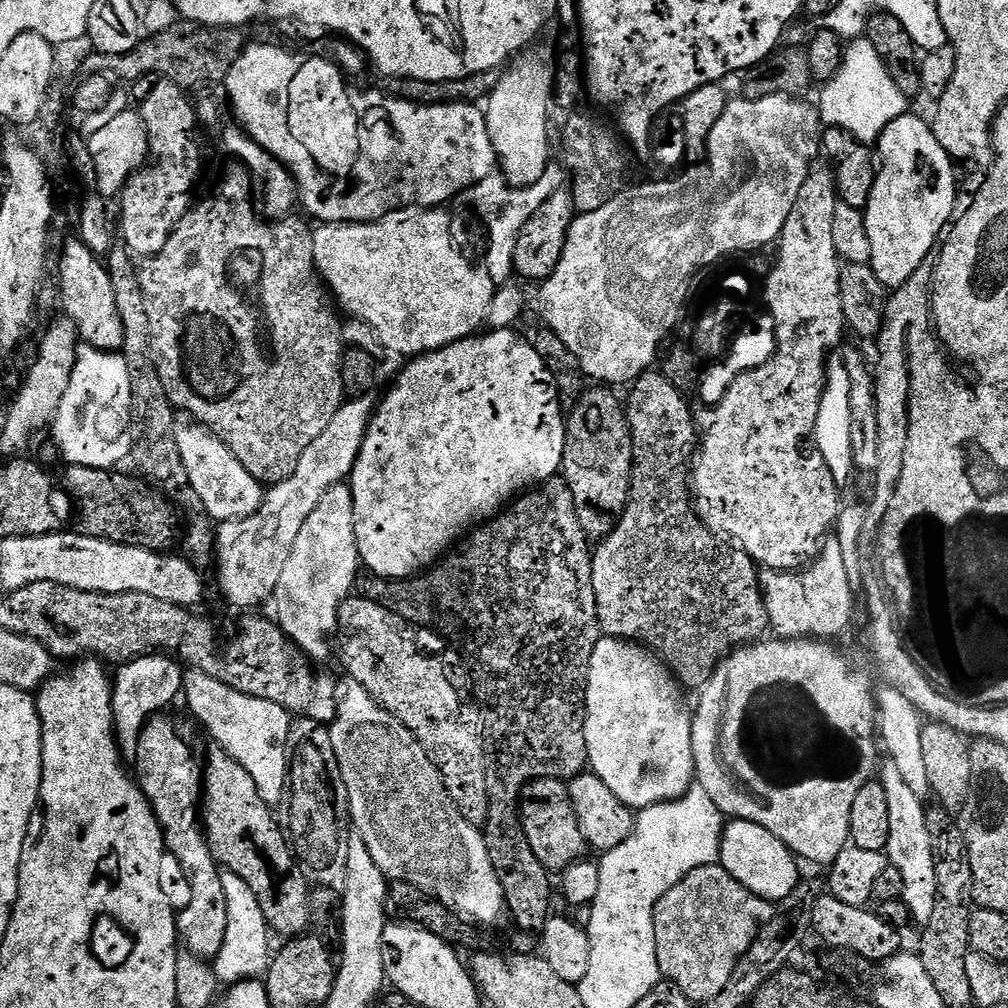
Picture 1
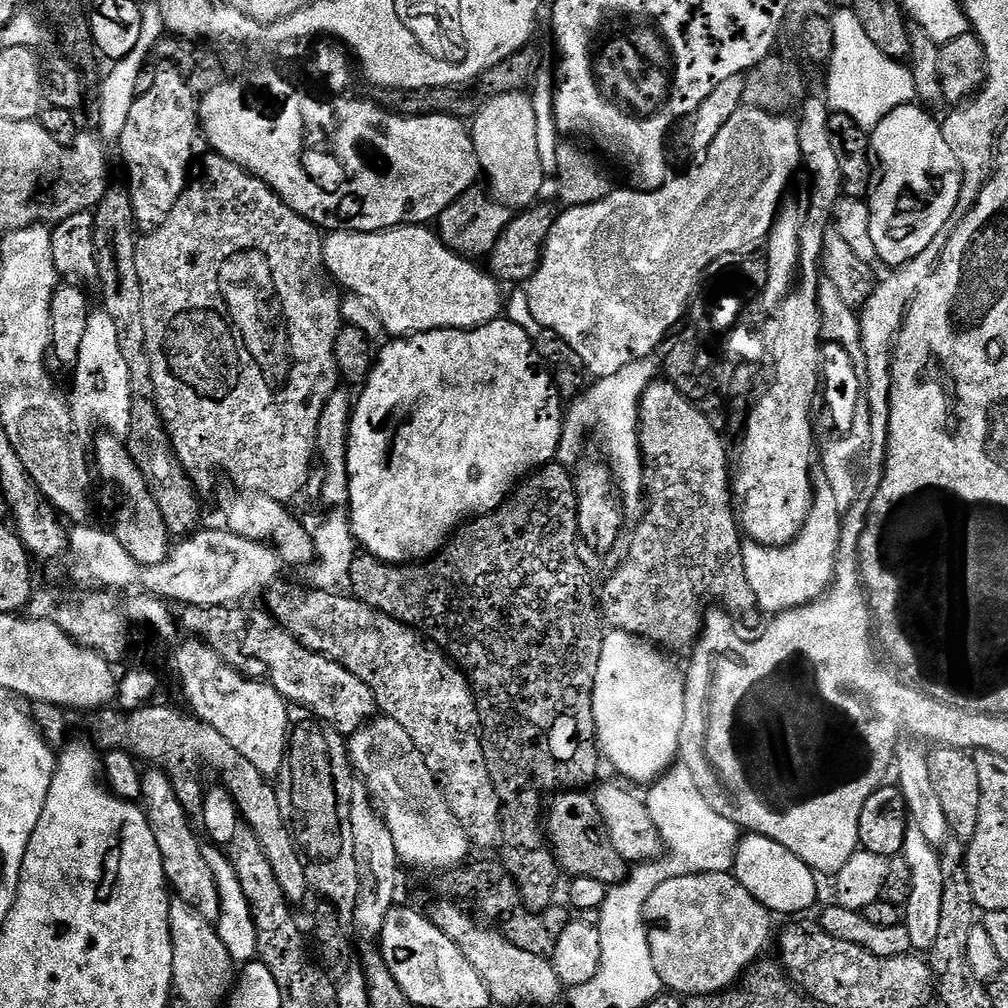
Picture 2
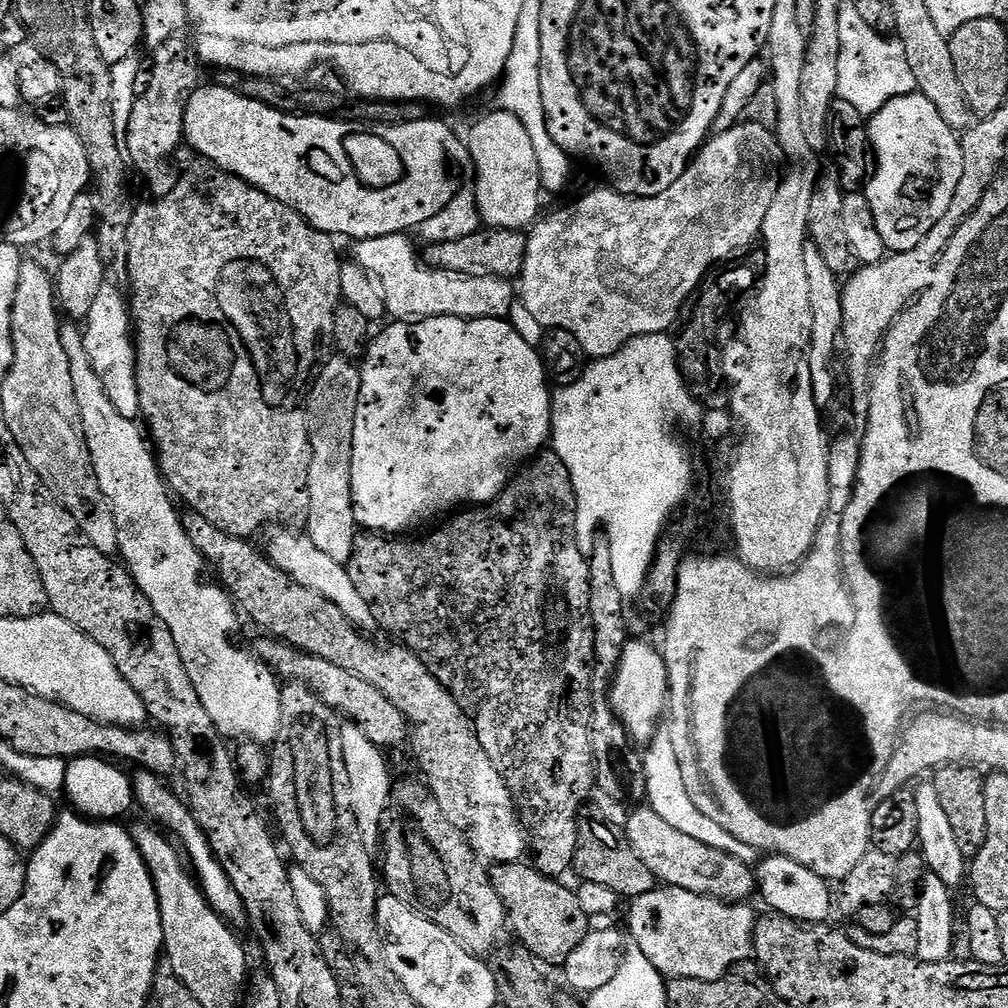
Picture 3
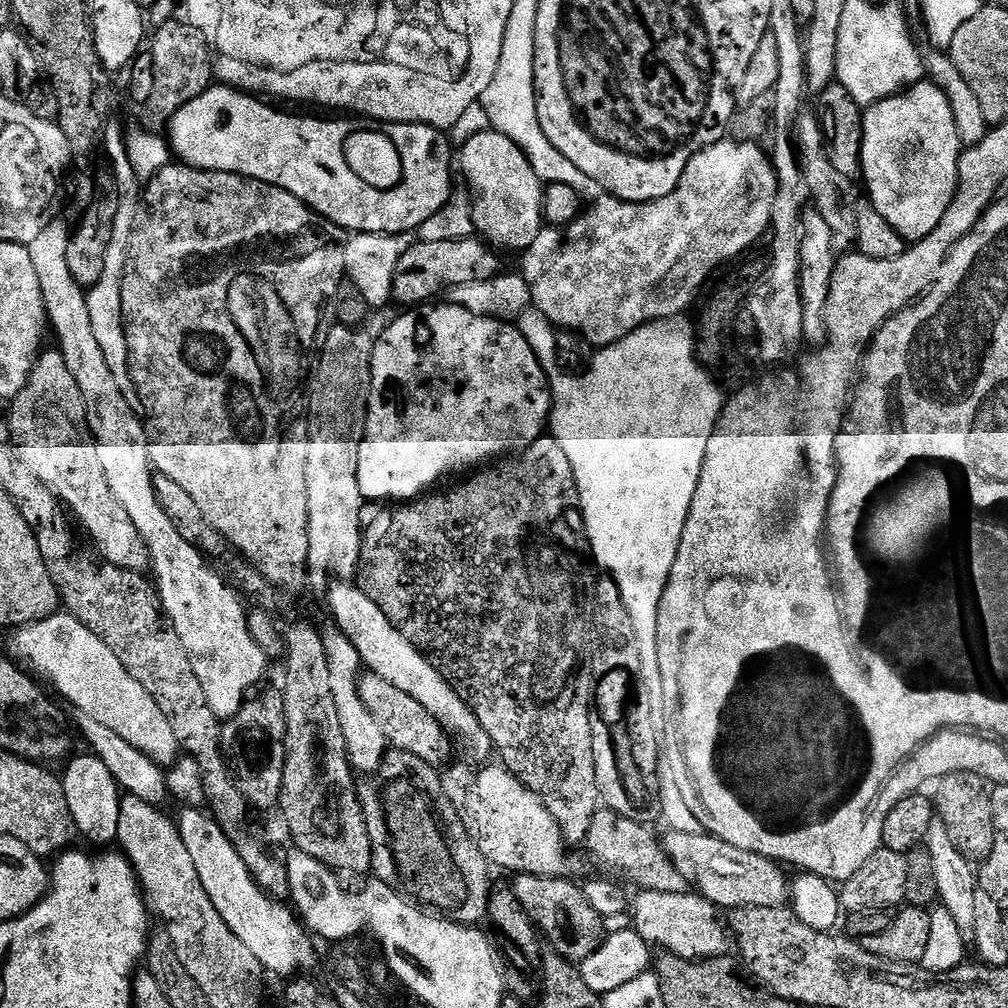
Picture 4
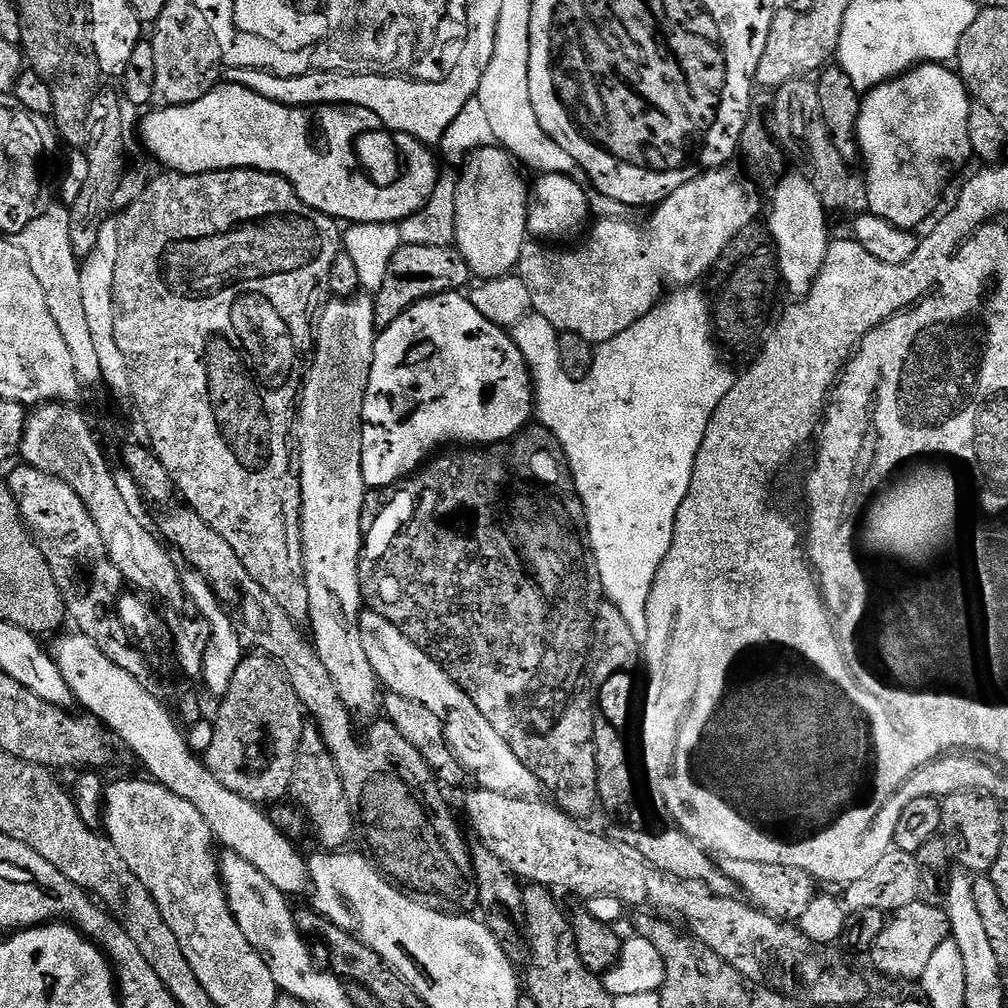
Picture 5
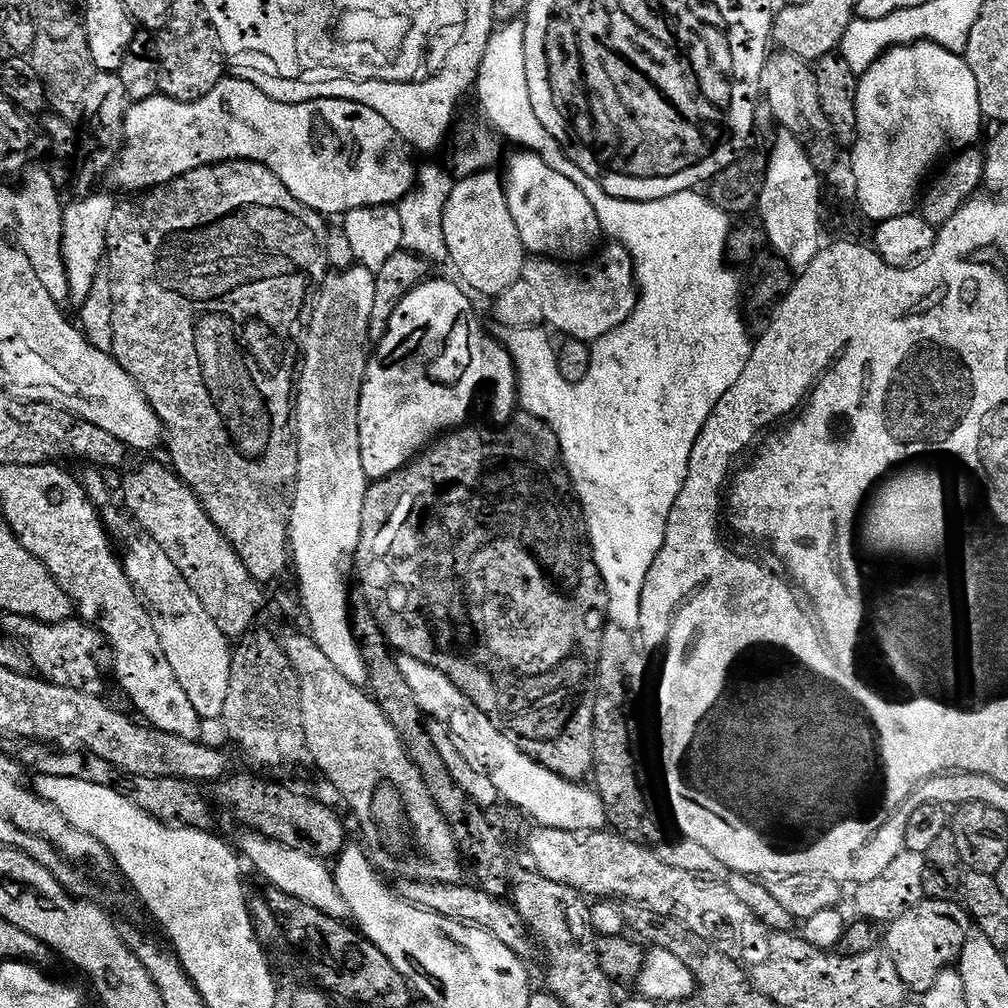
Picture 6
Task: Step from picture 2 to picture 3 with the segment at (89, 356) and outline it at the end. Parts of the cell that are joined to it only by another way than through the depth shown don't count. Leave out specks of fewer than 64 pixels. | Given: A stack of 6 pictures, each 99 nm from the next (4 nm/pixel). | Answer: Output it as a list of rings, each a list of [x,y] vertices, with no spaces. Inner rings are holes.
[[[105,282],[102,290],[98,290],[98,299],[90,310],[83,329],[84,345],[92,359],[92,365],[102,378],[106,392],[110,394],[110,402],[122,414],[122,418],[139,421],[140,395],[136,381],[136,347],[134,345],[134,321],[130,315],[130,304],[112,282]]]

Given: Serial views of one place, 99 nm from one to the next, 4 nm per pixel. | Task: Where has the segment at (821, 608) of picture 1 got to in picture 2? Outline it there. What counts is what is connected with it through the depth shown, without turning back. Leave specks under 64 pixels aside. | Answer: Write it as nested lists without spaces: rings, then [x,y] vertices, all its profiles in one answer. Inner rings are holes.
[[[820,478],[814,484],[812,508],[806,522],[792,543],[783,546],[744,544],[742,566],[746,566],[746,578],[756,595],[759,611],[779,614],[790,608],[801,608],[827,592],[835,574],[841,519],[842,510],[838,498],[834,498],[834,490],[830,490],[827,480]]]

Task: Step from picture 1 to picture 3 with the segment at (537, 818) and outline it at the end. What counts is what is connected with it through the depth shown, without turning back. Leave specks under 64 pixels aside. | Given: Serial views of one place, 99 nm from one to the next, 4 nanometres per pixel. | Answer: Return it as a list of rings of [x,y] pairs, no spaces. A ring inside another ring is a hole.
[[[585,807],[578,819],[580,833],[578,834],[578,850],[574,865],[575,875],[580,875],[583,882],[598,882],[601,886],[614,890],[621,898],[635,898],[642,894],[650,894],[658,886],[656,875],[642,862],[630,846],[625,829],[620,828],[600,808]]]

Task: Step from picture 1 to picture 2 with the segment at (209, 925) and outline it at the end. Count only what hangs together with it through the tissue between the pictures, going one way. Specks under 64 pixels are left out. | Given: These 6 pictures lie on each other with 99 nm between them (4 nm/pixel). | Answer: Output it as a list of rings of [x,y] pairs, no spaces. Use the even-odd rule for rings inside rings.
[[[148,770],[141,775],[141,794],[139,803],[150,822],[150,830],[154,830],[154,842],[158,842],[158,854],[162,854],[164,877],[168,879],[171,891],[179,899],[187,902],[200,917],[209,922],[219,918],[218,885],[209,864],[202,858],[199,846],[201,840],[193,835],[186,820],[186,812],[182,802],[178,802],[178,794],[174,794],[174,786],[170,786],[170,778],[155,770]]]

